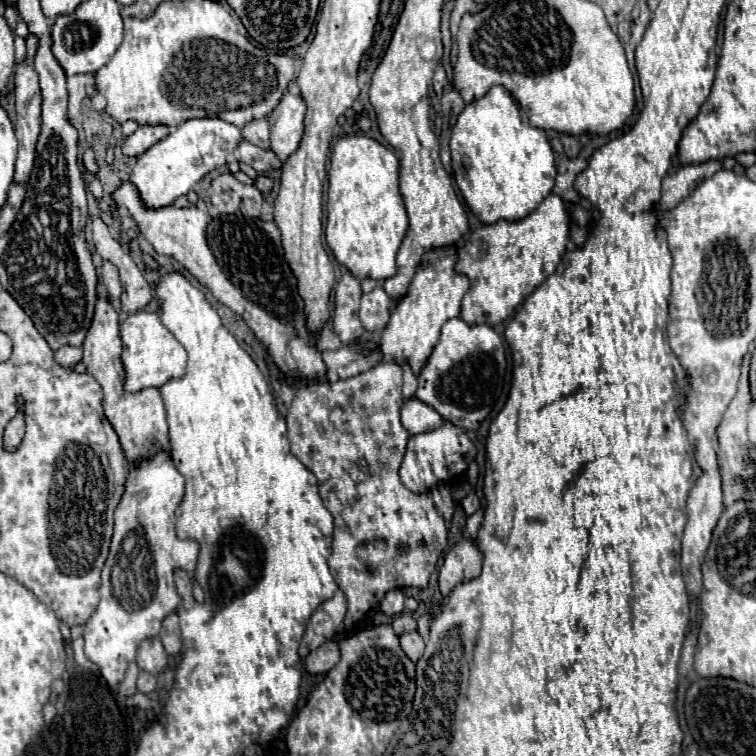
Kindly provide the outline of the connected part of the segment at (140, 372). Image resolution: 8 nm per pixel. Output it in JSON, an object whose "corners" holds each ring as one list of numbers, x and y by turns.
{"corners":[[134,312,120,324,122,338,122,364,124,364,124,390,138,392,142,388,160,388,170,378,180,378,186,368,186,350,174,334,162,326,156,312]]}

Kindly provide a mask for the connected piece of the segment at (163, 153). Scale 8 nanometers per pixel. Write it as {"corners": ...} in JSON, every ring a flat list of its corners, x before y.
{"corners":[[220,118,186,120,184,124,174,128,172,134,156,142,136,160,128,180,136,186,140,200,146,208,158,210,164,206,172,206,174,200,188,194,204,174,226,164,228,154,238,146,240,140,242,130]]}

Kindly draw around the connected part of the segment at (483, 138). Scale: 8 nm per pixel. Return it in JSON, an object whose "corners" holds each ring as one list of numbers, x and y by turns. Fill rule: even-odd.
{"corners":[[492,86,486,96,466,104,452,128,450,150,456,184,470,210,486,224,520,220,552,192,556,162,548,136,528,124,504,86]]}

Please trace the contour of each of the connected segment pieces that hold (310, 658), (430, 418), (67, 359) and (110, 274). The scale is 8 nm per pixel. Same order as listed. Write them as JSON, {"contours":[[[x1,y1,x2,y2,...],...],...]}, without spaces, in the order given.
{"contours":[[[328,640,306,656,304,668,310,674,326,674,334,668,336,662,338,662,338,644]],[[418,398,404,402,404,406,402,406,402,426,410,434,424,434,424,432,440,428,442,424,444,424,444,418,434,408,420,402]],[[62,346,60,350,56,350,56,362,66,368,74,368,80,360,82,360,82,348]],[[104,262,104,266,102,266,102,282,104,282,106,290,108,290,110,300,118,300,120,294,122,294,122,284,120,284,120,278,118,278,118,268,114,268,114,264]]]}

